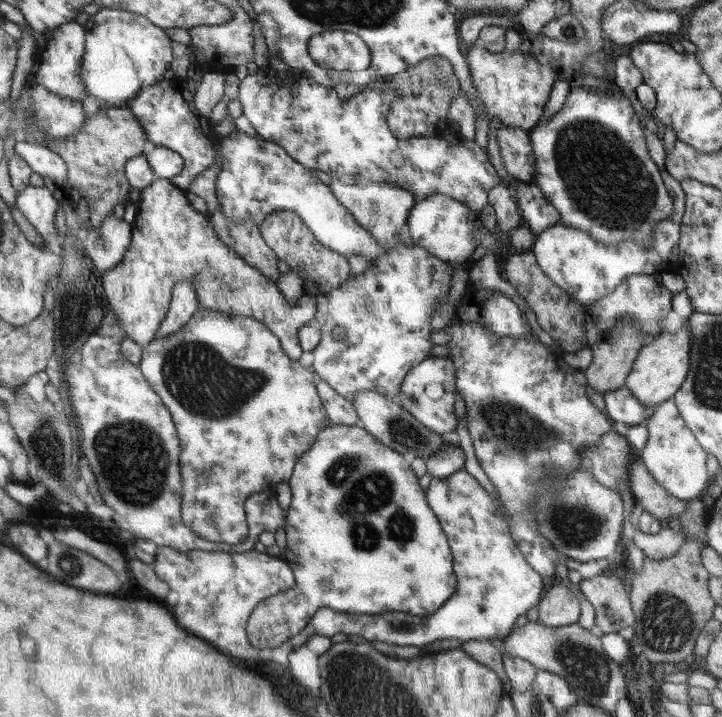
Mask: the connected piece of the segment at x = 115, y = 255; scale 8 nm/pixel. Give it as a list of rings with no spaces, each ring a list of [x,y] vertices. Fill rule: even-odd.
[[[114,213],[99,228],[87,230],[81,245],[94,266],[104,273],[120,264],[131,243],[131,223],[117,218]]]

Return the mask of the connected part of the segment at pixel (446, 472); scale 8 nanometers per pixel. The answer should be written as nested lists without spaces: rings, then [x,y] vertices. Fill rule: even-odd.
[[[445,442],[445,448],[432,457],[427,457],[425,462],[430,476],[444,478],[464,470],[466,456],[459,443]]]

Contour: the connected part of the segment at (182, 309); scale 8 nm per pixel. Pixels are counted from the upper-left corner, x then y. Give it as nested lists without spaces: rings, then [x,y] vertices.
[[[181,280],[175,284],[174,296],[171,298],[170,312],[167,313],[156,338],[164,338],[180,330],[199,309],[199,300],[191,280]]]

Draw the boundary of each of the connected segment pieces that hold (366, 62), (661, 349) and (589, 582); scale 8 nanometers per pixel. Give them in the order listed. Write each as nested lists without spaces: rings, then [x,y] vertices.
[[[344,30],[315,34],[310,41],[310,56],[322,68],[354,72],[368,69],[373,60],[364,40]]]
[[[687,328],[674,334],[669,332],[659,334],[639,350],[639,356],[636,357],[625,387],[631,390],[644,406],[653,407],[672,399],[687,380],[687,374],[690,372],[691,350],[692,334]]]
[[[612,565],[600,575],[582,579],[577,588],[595,608],[595,624],[604,634],[633,626],[635,614],[624,588],[621,572]]]

